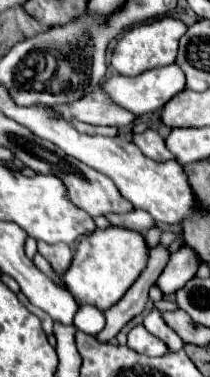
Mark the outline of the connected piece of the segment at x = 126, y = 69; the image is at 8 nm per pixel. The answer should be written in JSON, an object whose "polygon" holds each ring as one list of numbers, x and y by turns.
{"polygon":[[162,17,162,19,154,19,152,23,134,25,132,29,128,29,122,35,122,39,118,39,118,43,112,51,110,63,120,75,126,75,126,77,136,77,148,69,170,65,176,59,178,41,184,33,186,33,186,25,174,17]]}

